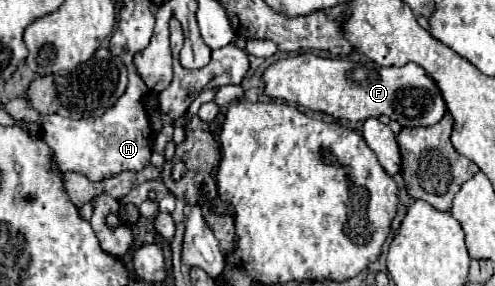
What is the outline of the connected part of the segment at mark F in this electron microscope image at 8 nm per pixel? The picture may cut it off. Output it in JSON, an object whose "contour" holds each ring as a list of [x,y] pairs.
{"contour":[[[357,50],[341,58],[321,58],[311,52],[281,58],[263,72],[263,82],[267,96],[331,114],[337,120],[359,122],[385,114],[401,126],[413,128],[437,124],[447,110],[439,88],[417,64],[383,68]]]}

